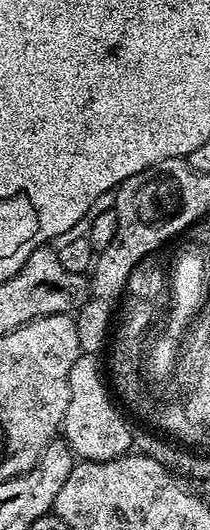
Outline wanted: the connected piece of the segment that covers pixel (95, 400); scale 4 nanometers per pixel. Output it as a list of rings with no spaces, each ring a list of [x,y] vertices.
[[[80,354],[70,371],[70,401],[68,410],[62,419],[60,429],[66,444],[69,445],[70,451],[75,457],[82,460],[114,460],[117,456],[127,455],[131,451],[130,434],[131,425],[126,425],[124,417],[118,413],[116,405],[110,401],[110,392],[106,389],[106,384],[102,381],[102,368],[98,365],[100,362],[98,356],[87,356]]]

